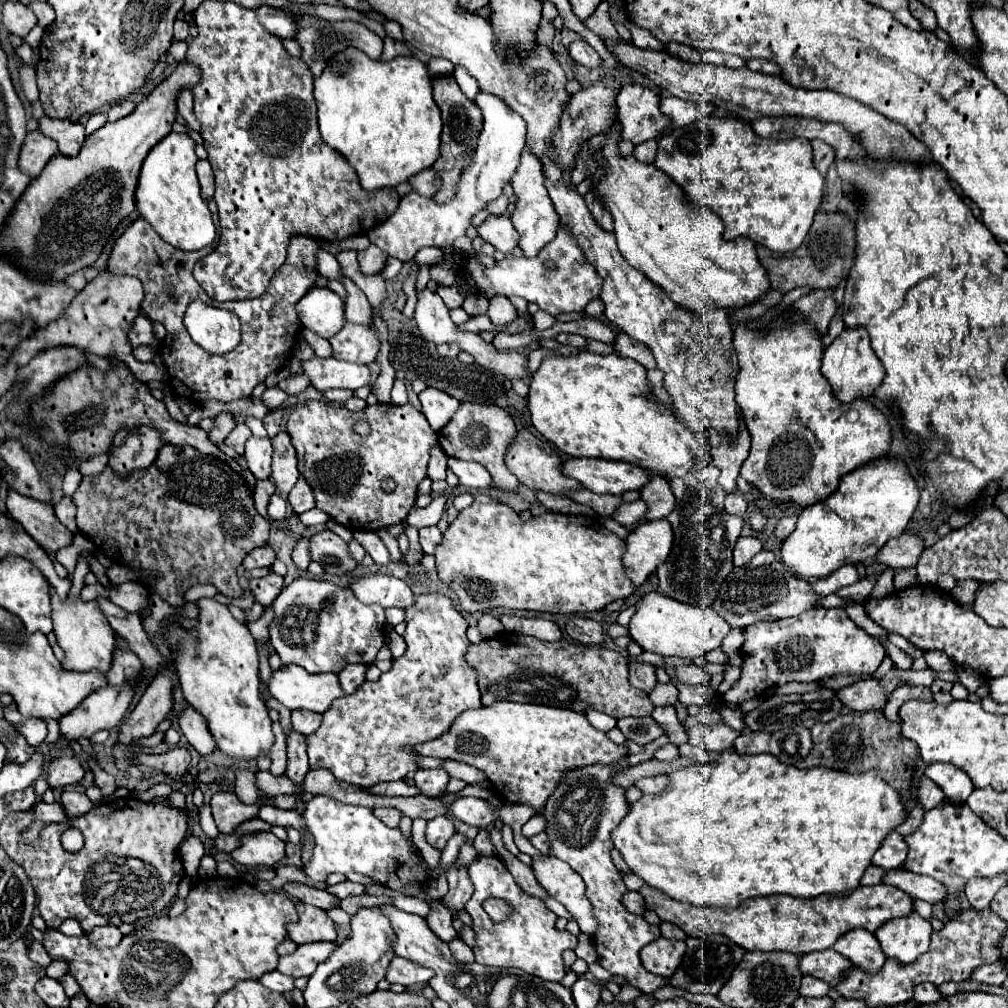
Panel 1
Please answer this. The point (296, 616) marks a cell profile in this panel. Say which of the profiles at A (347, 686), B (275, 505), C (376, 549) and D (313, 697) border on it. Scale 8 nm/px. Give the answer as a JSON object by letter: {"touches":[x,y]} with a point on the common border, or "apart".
{"A":{"touches":[352,663]},"B":"apart","C":"apart","D":{"touches":[307,670]}}

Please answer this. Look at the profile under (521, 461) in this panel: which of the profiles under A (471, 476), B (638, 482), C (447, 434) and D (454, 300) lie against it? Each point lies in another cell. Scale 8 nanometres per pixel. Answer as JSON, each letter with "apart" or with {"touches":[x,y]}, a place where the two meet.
{"A":"apart","B":{"touches":[568,476]},"C":{"touches":[505,463]},"D":"apart"}

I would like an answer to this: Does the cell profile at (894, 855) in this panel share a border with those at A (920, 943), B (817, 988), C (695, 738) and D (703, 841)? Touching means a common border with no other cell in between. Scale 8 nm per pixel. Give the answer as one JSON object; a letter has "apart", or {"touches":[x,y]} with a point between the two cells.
{"A":"apart","B":"apart","C":"apart","D":{"touches":[881,844]}}

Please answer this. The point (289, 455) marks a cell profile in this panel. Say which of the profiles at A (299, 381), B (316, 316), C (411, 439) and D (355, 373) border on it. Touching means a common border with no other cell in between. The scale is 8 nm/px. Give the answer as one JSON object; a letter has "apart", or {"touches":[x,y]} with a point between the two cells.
{"A":"apart","B":"apart","C":{"touches":[295,451]},"D":"apart"}

